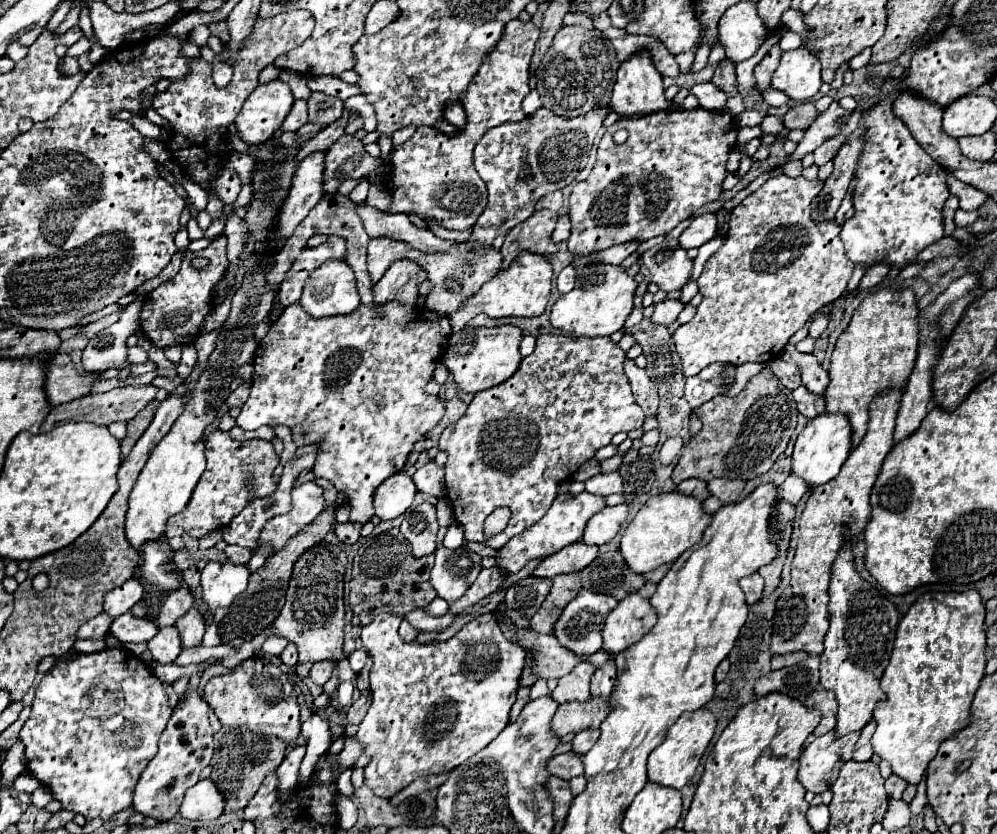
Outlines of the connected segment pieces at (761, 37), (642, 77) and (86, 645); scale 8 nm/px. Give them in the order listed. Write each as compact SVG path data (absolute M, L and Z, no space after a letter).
M738 2L730 6L718 22L718 32L726 58L732 62L742 62L754 56L766 40L766 26L762 26L756 4L752 2Z
M638 50L632 56L628 56L624 62L620 62L610 106L620 116L628 116L628 114L650 114L650 112L658 112L658 110L668 108L668 100L664 98L662 76L658 74L656 66L652 64L652 54L648 50Z
M77 639L73 648L77 652L91 654L104 650L106 648L106 642L104 639L102 640Z

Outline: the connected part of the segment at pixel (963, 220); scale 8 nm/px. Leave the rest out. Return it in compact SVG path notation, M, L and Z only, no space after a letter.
M958 208L958 210L956 210L956 218L954 218L954 220L956 220L956 226L960 226L960 224L962 224L962 226L966 226L966 224L974 224L974 222L978 220L978 216L980 216L980 212L978 212L978 210L976 210L976 212L964 212L964 210L960 210L960 208Z

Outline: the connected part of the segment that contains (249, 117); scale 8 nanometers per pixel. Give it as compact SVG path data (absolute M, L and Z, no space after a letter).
M276 78L272 82L258 84L234 120L240 138L248 144L266 142L280 128L292 104L294 96L286 82Z

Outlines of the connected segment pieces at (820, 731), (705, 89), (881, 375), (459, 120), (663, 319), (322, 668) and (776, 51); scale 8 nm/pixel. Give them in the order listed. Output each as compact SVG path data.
M818 686L818 690L814 690L814 694L810 694L810 698L806 698L806 708L818 710L822 714L818 726L812 732L814 736L824 736L826 732L830 732L836 726L836 708L838 708L836 698L822 686Z
M712 82L710 84L696 84L690 88L690 94L694 94L700 100L700 106L704 110L722 110L726 104L726 96L722 90L718 90Z
M880 290L858 306L846 332L838 338L830 362L830 384L824 390L826 412L844 414L852 426L852 448L860 444L868 428L868 410L882 392L904 386L916 362L918 326L916 300L912 290Z
M454 102L454 106L450 110L446 110L446 120L450 124L454 124L458 130L462 130L462 126L466 126L466 114L464 114L464 108Z
M662 300L654 306L652 322L662 324L662 326L670 326L672 322L676 322L682 308L684 308L684 304L680 300Z
M324 660L324 662L314 662L312 668L310 668L310 678L312 678L316 684L320 684L320 686L326 684L326 680L330 678L330 674L332 674L332 662L328 662L328 660Z
M772 46L770 52L762 58L760 64L756 64L754 68L754 80L756 80L756 90L758 92L764 92L770 88L770 80L772 80L772 74L778 66L778 58L780 58L782 50L778 46Z

